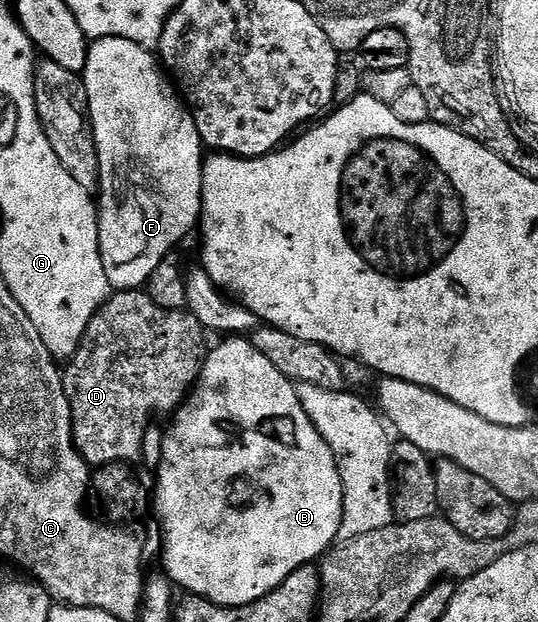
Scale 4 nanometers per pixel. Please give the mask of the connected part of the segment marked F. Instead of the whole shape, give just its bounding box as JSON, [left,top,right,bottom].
[80,38,204,291]

